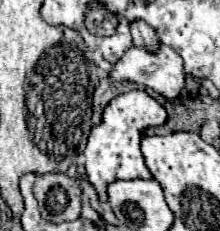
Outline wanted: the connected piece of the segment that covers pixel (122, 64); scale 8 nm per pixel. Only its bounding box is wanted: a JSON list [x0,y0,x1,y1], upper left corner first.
[98,44,184,100]

